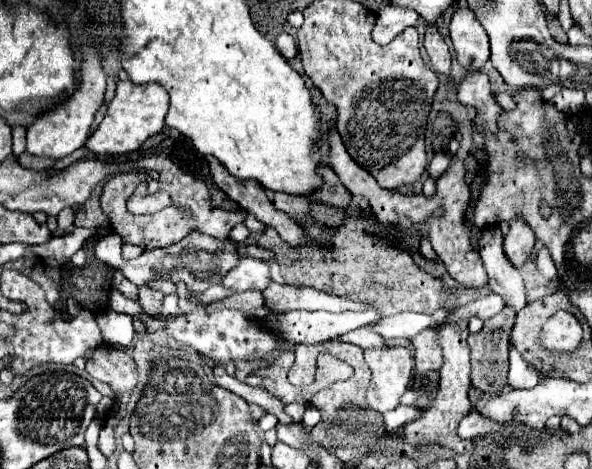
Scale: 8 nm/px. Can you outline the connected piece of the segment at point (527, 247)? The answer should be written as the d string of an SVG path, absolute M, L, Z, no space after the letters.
M519 216L511 220L511 228L509 228L509 234L505 236L505 254L507 258L517 266L521 268L527 258L531 256L533 252L533 244L535 244L535 236L533 236L533 230L525 224L525 220L521 220Z

